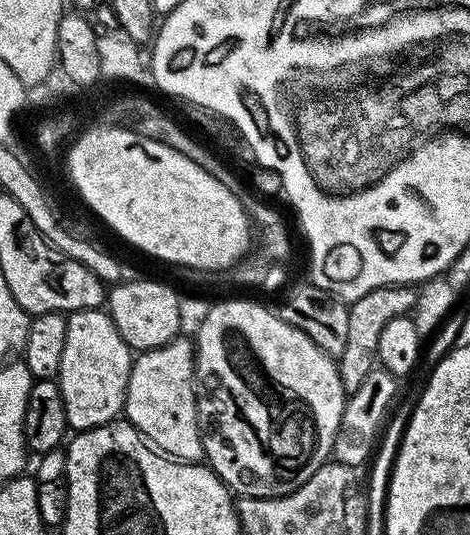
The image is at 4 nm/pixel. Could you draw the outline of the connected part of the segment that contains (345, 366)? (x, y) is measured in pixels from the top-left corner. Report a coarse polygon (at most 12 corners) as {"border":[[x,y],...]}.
{"border":[[413,285],[381,286],[349,303],[336,358],[347,395],[375,369],[384,324],[413,311]]}

